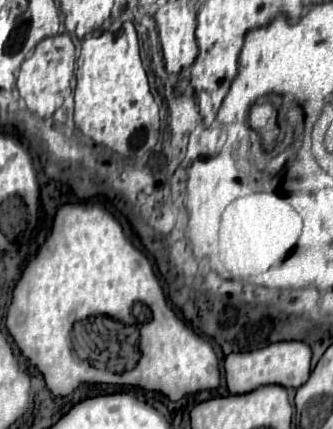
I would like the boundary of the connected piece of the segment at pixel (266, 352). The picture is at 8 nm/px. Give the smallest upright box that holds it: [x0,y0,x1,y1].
[225,342,311,394]

